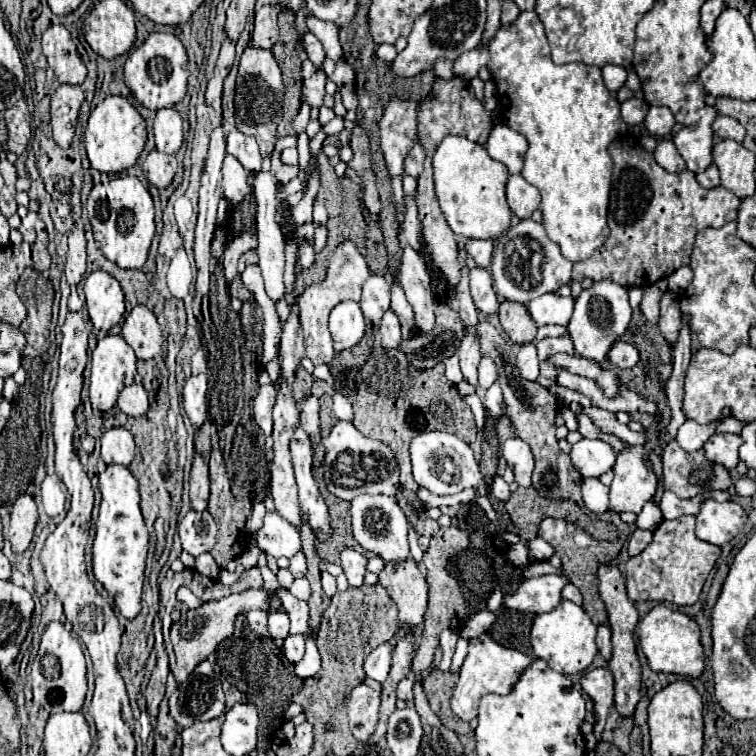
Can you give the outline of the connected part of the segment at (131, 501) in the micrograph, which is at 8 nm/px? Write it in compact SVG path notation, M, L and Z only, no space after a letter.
M107 466L99 476L101 506L95 524L93 542L93 574L103 584L107 594L113 598L119 612L133 620L141 612L141 588L147 558L149 534L139 510L139 484L125 466Z

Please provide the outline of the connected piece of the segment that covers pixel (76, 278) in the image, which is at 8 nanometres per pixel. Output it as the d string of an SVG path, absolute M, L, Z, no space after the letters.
M73 228L69 234L69 252L65 262L65 278L69 286L77 286L83 278L87 267L87 241L83 230Z

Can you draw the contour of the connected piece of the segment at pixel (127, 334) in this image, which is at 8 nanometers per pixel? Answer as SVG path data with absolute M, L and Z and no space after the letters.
M137 304L129 312L129 316L123 322L121 336L141 360L149 360L161 354L161 346L163 346L161 326L157 324L155 314L143 304Z

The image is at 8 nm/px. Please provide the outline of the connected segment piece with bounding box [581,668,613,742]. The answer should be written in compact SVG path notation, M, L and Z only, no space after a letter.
M593 668L583 674L581 688L591 696L593 704L595 704L595 712L597 712L595 736L599 742L607 714L609 714L609 706L613 704L613 676L605 668Z

